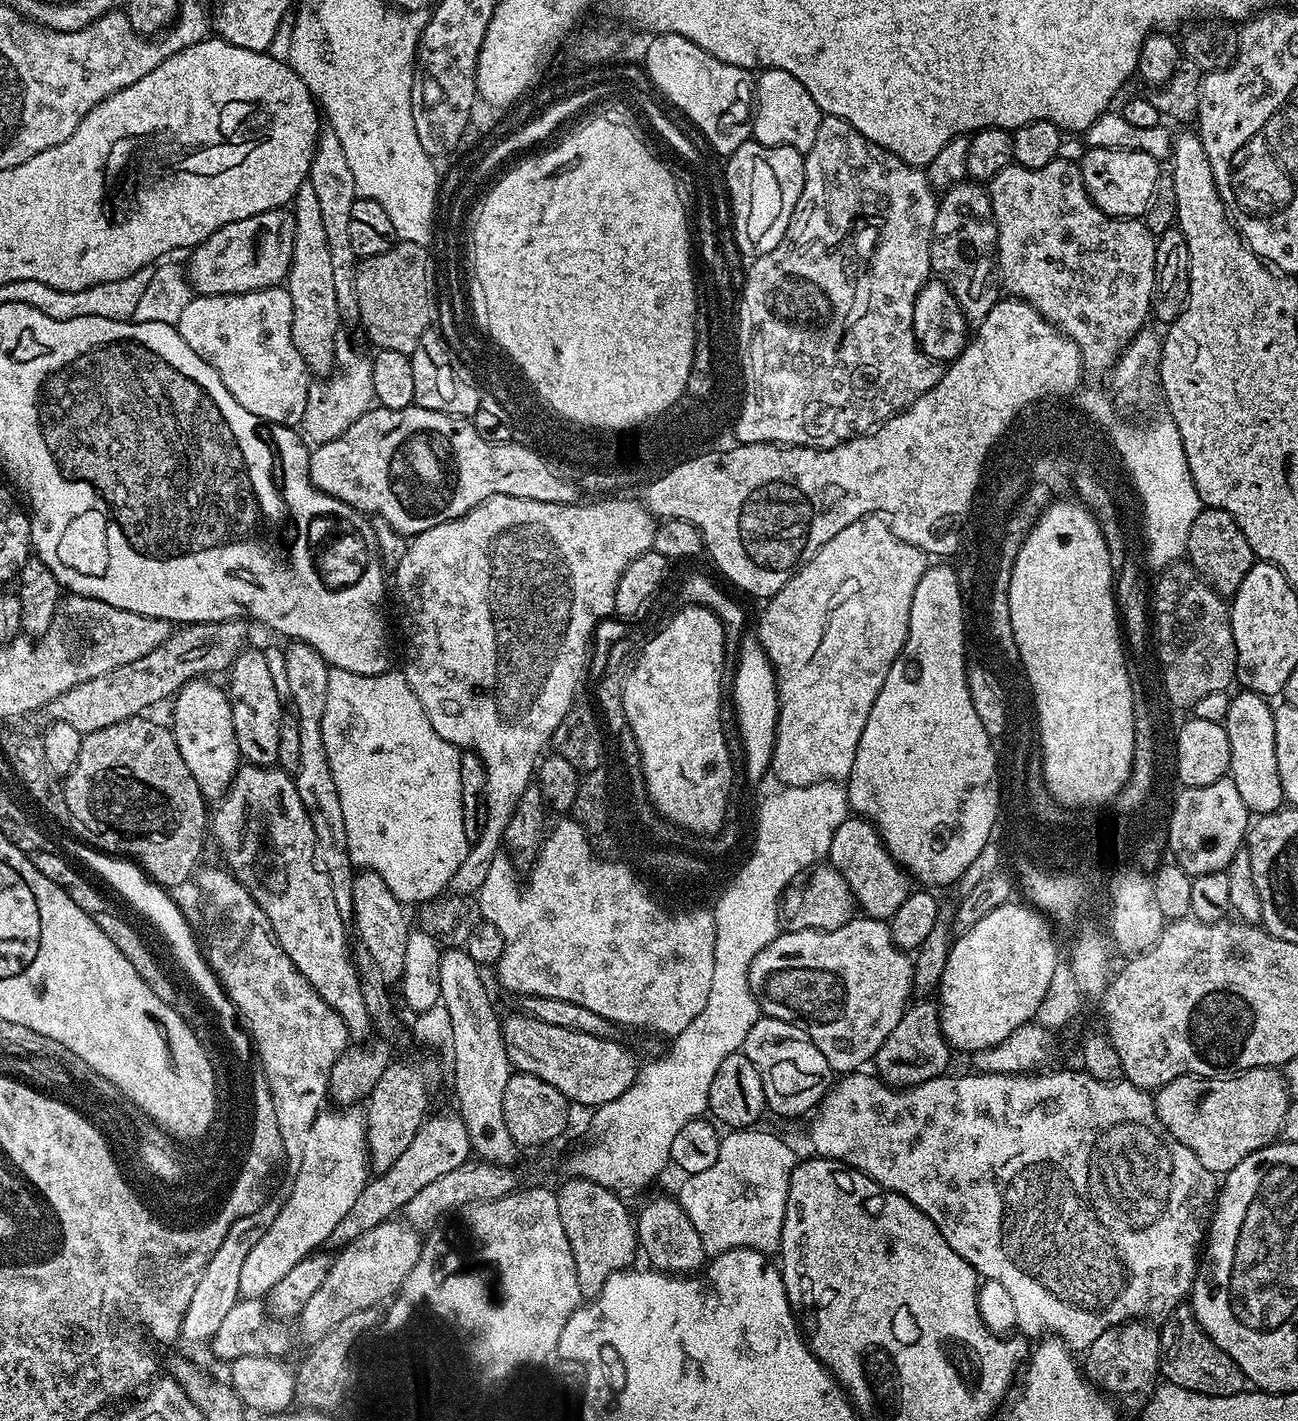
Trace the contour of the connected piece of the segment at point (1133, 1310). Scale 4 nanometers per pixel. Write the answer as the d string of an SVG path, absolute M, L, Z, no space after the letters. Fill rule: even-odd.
M857 1070L841 1075L839 1079L833 1083L828 1089L827 1096L820 1101L818 1111L815 1113L816 1121L812 1124L812 1144L816 1147L815 1155L826 1160L841 1160L845 1166L856 1168L862 1174L866 1174L874 1182L878 1182L883 1188L889 1192L897 1192L900 1196L904 1196L914 1206L918 1206L918 1210L922 1210L930 1218L930 1222L934 1222L934 1226L938 1226L938 1230L942 1234L942 1238L946 1238L946 1242L950 1242L950 1250L958 1250L958 1254L962 1254L962 1258L966 1258L966 1262L970 1262L970 1266L976 1271L977 1277L993 1280L996 1284L1001 1284L1008 1291L1008 1300L1012 1303L1012 1312L1016 1315L1016 1324L1021 1333L1025 1337L1039 1337L1041 1334L1051 1334L1055 1339L1063 1340L1069 1348L1073 1350L1087 1350L1094 1342L1094 1338L1098 1338L1098 1334L1103 1334L1110 1326L1118 1326L1125 1324L1128 1320L1137 1318L1156 1318L1152 1316L1160 1316L1159 1318L1167 1318L1171 1316L1172 1311L1181 1307L1189 1299L1192 1291L1192 1284L1196 1281L1198 1271L1198 1257L1202 1252L1202 1245L1206 1240L1208 1225L1212 1222L1212 1213L1216 1207L1216 1198L1218 1195L1218 1180L1210 1170L1206 1170L1202 1166L1202 1162L1198 1162L1198 1158L1186 1146L1182 1146L1182 1142L1178 1142L1178 1138L1174 1138L1174 1134L1170 1134L1170 1130L1166 1130L1162 1126L1162 1122L1156 1113L1156 1101L1151 1091L1139 1088L1130 1083L1129 1080L1111 1080L1110 1082L1102 1082L1098 1078L1094 1078L1089 1072L1077 1070L1077 1072L1048 1072L1041 1071L1039 1074L1021 1074L1019 1076L1007 1076L1006 1074L986 1074L985 1072L973 1071L972 1076L952 1076L953 1074L945 1074L938 1078L930 1078L921 1084L915 1084L913 1088L897 1090L884 1083L883 1080L875 1075L867 1076L867 1071Z

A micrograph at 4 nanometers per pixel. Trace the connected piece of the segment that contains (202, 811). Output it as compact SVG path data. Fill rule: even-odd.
M141 714L131 717L122 722L115 722L112 726L105 726L102 730L94 730L93 733L86 733L80 741L78 750L78 762L63 777L62 789L65 794L66 806L68 807L68 820L76 827L76 832L80 835L81 841L87 842L91 847L109 854L115 854L120 858L127 858L135 862L146 873L153 884L159 884L165 890L173 890L179 884L184 884L188 879L193 879L198 865L201 863L200 855L204 852L204 836L210 832L210 808L204 799L202 790L198 782L194 782L194 774L186 767L186 762L182 754L178 751L178 742L174 738L171 727L155 724L152 720L147 720L148 716Z

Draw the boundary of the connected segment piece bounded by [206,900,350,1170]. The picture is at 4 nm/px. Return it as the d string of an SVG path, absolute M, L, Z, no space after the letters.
M244 900L244 916L252 916L253 927L251 935L248 936L248 944L244 944L244 948L236 952L236 968L228 972L228 932L220 932L220 936L216 936L216 944L206 950L206 955L212 973L219 978L224 993L232 999L239 1019L251 1037L259 1067L261 1064L268 1075L266 1091L274 1098L274 1114L278 1118L278 1134L282 1134L286 1164L289 1164L289 1169L294 1170L302 1166L302 1154L306 1154L310 1126L314 1126L317 1116L325 1107L324 1102L329 1099L328 1075L331 1067L349 1046L350 1041L342 1018L333 1008L326 1006L318 990L314 990L314 986L306 982L306 978L296 969L294 962L290 962L290 958L272 935L272 927L263 910L258 905L248 908L248 900Z

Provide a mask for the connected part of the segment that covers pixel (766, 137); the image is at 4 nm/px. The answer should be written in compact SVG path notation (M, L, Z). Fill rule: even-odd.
M766 68L755 77L751 139L762 146L790 146L807 154L810 146L814 146L814 138L818 138L821 119L818 102L810 98L810 90L794 74L786 74L781 68Z

